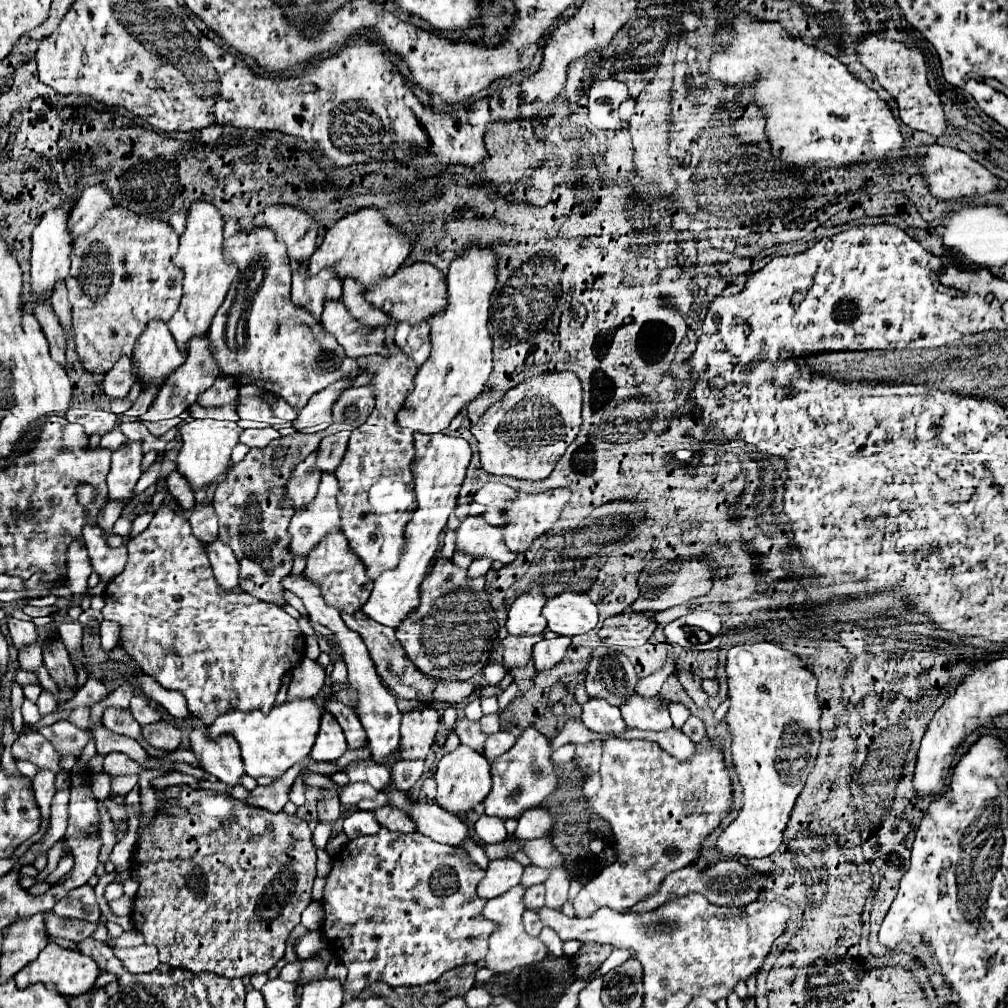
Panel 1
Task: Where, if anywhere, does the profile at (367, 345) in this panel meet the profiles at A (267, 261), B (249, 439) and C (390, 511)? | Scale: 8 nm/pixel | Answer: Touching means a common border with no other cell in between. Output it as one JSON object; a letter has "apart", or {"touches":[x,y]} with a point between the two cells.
{"A":{"touches":[336,341]},"B":"apart","C":{"touches":[369,327]}}

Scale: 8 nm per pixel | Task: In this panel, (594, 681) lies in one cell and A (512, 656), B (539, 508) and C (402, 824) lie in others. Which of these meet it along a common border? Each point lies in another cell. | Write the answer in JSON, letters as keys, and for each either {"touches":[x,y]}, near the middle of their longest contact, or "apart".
{"A":"apart","B":"apart","C":"apart"}

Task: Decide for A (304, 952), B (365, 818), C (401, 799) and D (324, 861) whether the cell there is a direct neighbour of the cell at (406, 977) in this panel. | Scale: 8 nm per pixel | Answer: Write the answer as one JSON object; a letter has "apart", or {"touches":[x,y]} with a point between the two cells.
{"A":{"touches":[323,937]},"B":{"touches":[366,834]},"C":{"touches":[438,842]},"D":{"touches":[331,866]}}

